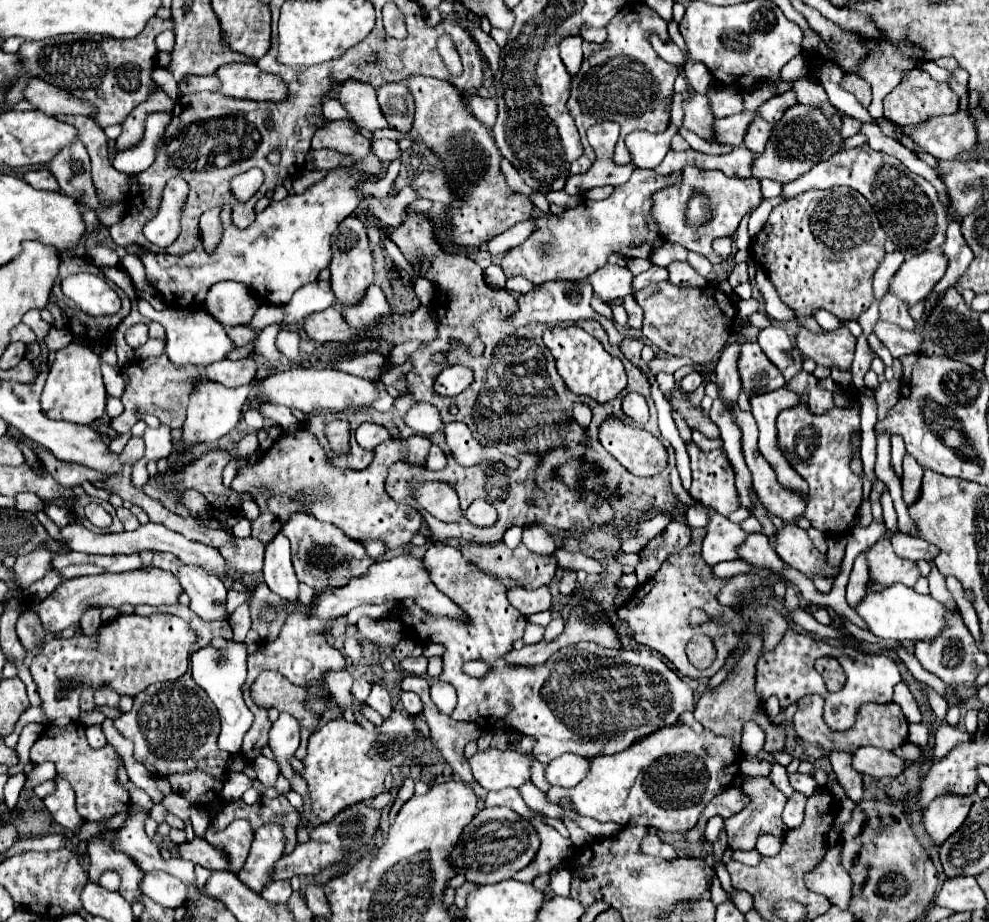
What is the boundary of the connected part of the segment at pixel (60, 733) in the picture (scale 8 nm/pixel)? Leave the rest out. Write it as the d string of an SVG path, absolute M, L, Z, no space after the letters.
M70 723L66 727L48 725L48 729L42 733L42 737L32 745L30 759L34 763L38 761L54 761L58 769L58 777L66 779L72 789L76 791L76 809L80 817L86 821L106 821L114 817L120 811L126 811L128 793L124 785L118 783L118 759L112 745L106 745L104 749L92 749L88 745L83 729L78 723Z

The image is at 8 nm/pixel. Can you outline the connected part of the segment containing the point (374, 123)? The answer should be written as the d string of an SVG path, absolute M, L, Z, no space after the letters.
M344 81L344 85L340 85L336 95L338 95L338 101L342 103L342 107L350 113L352 121L358 127L364 127L370 131L388 127L380 107L378 107L376 91L372 85L360 83L360 81Z

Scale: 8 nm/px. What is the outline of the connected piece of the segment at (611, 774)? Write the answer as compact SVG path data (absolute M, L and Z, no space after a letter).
M678 725L678 727L664 727L644 741L638 741L630 745L628 749L614 753L614 755L604 755L596 757L588 769L588 777L580 781L572 789L564 787L550 787L546 791L546 799L550 803L560 803L568 799L572 803L572 809L580 815L598 819L598 821L614 821L622 827L634 827L634 825L644 825L644 827L656 827L660 831L686 831L692 829L704 811L706 803L728 789L738 775L742 753L732 749L732 741L726 737L718 737L704 729L702 735L696 735L688 725Z

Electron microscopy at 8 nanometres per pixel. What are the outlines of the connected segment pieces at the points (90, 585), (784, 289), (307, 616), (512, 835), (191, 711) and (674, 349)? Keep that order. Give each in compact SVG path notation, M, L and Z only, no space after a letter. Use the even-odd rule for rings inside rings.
M136 569L136 571L128 571L128 573L116 573L116 575L94 575L94 577L76 577L76 579L68 579L62 581L52 595L48 595L38 607L38 617L40 623L44 625L44 631L48 633L48 637L60 637L60 633L68 627L76 627L80 625L82 615L88 609L104 609L104 607L122 607L124 603L130 605L140 605L140 603L148 603L148 605L172 605L176 603L178 595L182 593L182 587L178 583L178 579L164 571L164 569Z
M848 187L810 189L772 209L768 223L752 239L752 259L762 265L780 299L794 309L798 317L812 315L814 309L826 309L846 321L858 319L862 307L870 307L872 303L872 275L884 257L884 241L886 233L872 205L860 193Z
M400 555L390 561L378 561L374 563L364 577L352 577L348 585L340 589L324 589L324 593L318 593L312 601L310 607L304 609L294 609L290 611L280 635L276 641L268 645L260 645L250 657L248 657L248 681L244 685L244 699L250 711L254 714L254 722L250 730L246 733L242 745L242 754L248 761L253 762L256 755L260 755L260 749L268 741L268 731L272 727L272 721L268 719L268 709L258 708L254 701L250 699L250 687L256 681L256 677L262 671L280 671L290 683L300 687L324 687L326 685L326 673L328 671L344 671L346 669L346 659L344 655L328 645L328 623L344 617L350 609L358 605L378 605L386 603L390 599L406 599L412 597L416 605L420 605L426 613L438 615L438 617L452 617L454 621L468 621L464 613L460 613L460 607L450 601L448 595L436 589L436 585L430 581L426 569L422 567L422 559Z
M494 807L488 813L492 813L490 817L494 819L494 835L478 837L474 849L468 849L464 843L460 843L460 855L450 855L450 865L456 869L456 873L464 875L466 881L476 885L488 885L510 879L516 871L524 869L530 861L534 861L540 845L538 833L532 823L514 813L512 809Z
M190 673L182 675L174 683L156 683L146 687L134 697L132 711L114 719L114 727L120 735L134 743L134 759L142 763L152 775L166 777L174 773L188 773L194 769L204 771L212 779L224 779L228 767L228 755L216 745L220 733L220 721L212 725L216 707L210 703L208 695L192 681ZM200 737L200 741L198 741ZM192 741L198 741L194 745ZM194 751L206 751L204 759L194 761Z
M670 281L648 285L648 289L640 289L634 293L634 299L644 311L644 325L642 325L644 337L658 349L676 357L688 357L700 365L712 363L712 359L724 349L730 337L728 325L732 325L736 317L734 303L730 315L724 309L724 305L716 301L714 293L708 295L702 289L676 287Z

